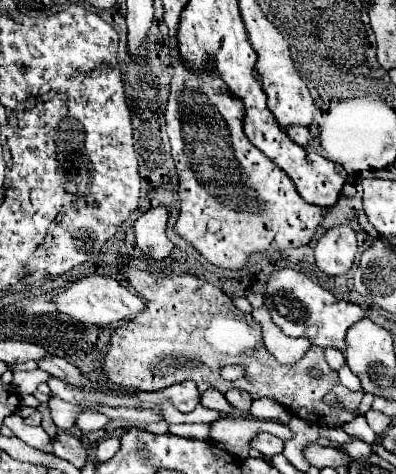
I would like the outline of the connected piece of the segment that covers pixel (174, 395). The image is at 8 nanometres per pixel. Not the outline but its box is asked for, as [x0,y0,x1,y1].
[131,381,201,413]

